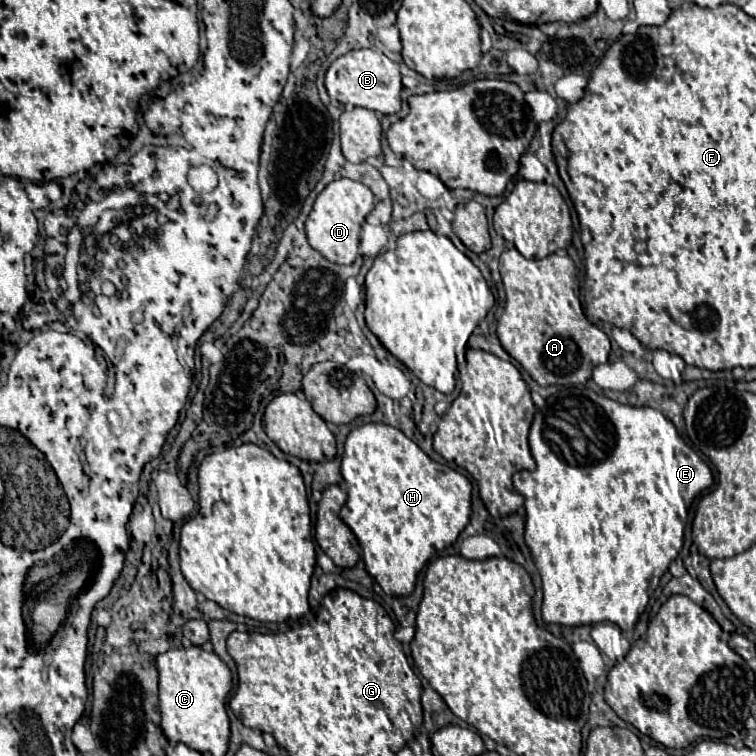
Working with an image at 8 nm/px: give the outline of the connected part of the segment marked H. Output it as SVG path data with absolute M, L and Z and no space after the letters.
M364 424L354 428L346 438L342 458L342 476L348 490L348 500L340 510L340 518L350 526L362 546L366 572L376 578L382 590L390 596L410 596L418 572L440 550L456 542L472 514L470 480L446 464L428 458L410 438L388 424Z

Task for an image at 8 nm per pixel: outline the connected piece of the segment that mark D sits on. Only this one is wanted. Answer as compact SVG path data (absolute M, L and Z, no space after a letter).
M350 178L330 182L318 194L314 208L306 220L306 236L310 246L320 254L324 254L324 258L328 258L330 262L352 264L358 256L362 224L372 210L374 210L374 194L372 190L368 190L368 186Z

